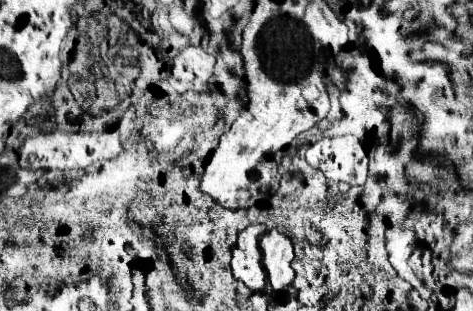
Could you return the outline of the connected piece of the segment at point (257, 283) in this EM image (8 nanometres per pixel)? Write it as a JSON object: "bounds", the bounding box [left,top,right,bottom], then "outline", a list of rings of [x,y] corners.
{"bounds":[232,225,268,291],"outline":[[[250,225],[238,235],[232,247],[232,273],[252,291],[262,291],[266,287],[264,267],[260,263],[260,237],[268,231],[266,225]]]}

